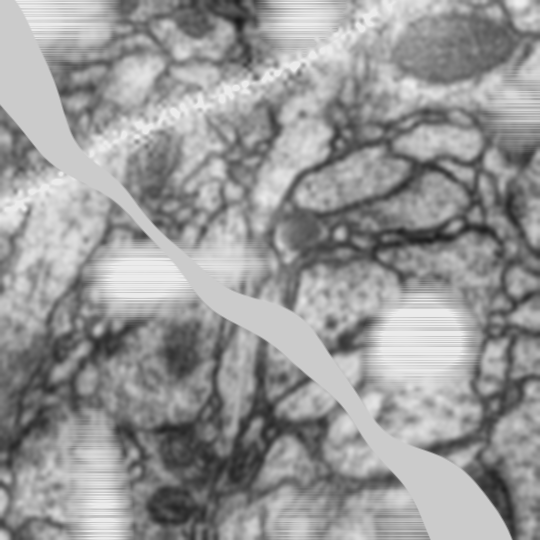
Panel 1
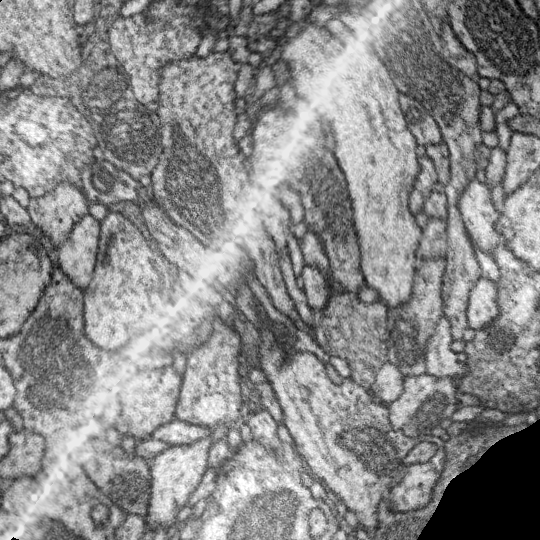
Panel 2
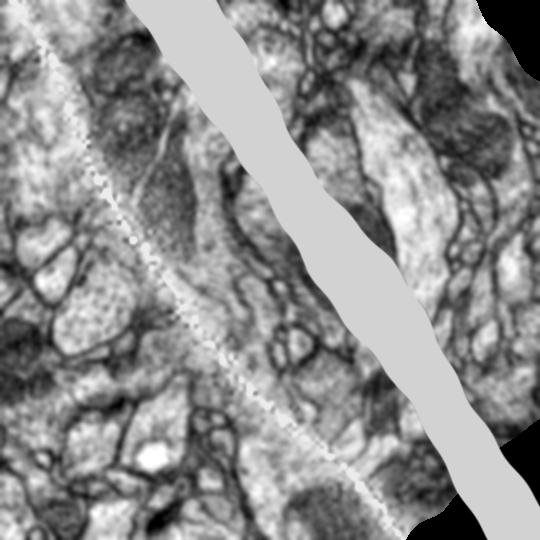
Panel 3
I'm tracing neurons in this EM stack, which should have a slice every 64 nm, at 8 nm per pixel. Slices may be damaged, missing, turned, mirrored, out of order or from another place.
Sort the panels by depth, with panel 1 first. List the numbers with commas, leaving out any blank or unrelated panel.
1, 2, 3

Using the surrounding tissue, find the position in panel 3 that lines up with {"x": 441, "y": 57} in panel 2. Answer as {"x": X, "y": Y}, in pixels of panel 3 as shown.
{"x": 477, "y": 106}

